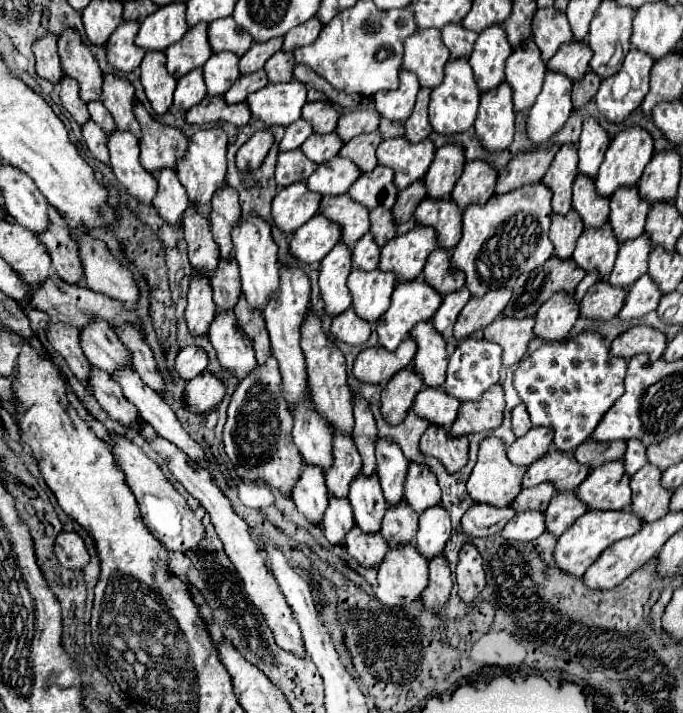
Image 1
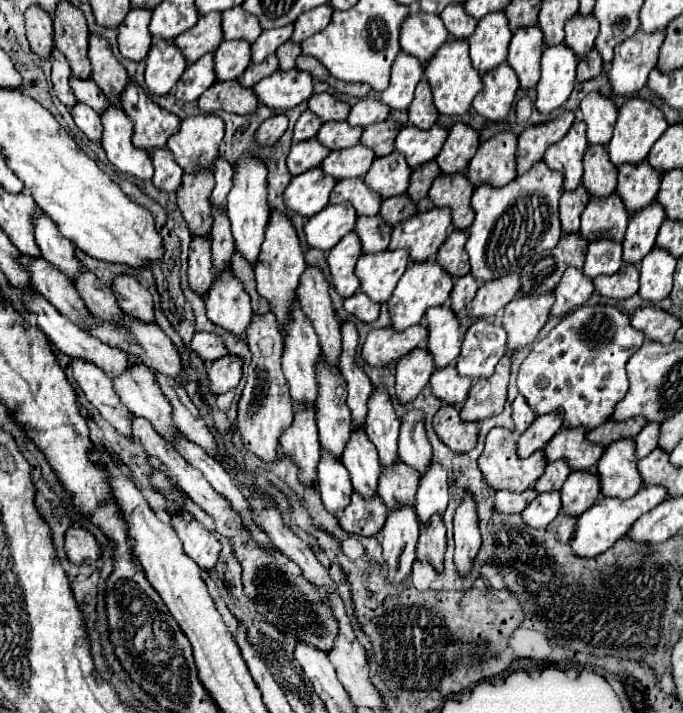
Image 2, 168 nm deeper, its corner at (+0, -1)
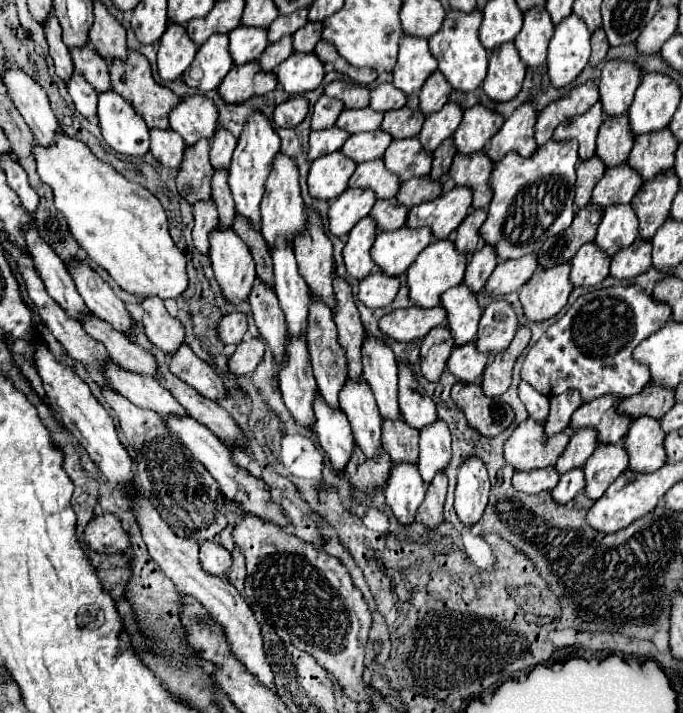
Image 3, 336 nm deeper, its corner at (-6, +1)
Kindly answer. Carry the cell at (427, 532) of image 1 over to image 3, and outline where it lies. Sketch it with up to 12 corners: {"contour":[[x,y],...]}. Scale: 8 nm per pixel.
{"contour":[[434,420],[420,432],[418,470],[426,484],[450,462],[450,430]]}

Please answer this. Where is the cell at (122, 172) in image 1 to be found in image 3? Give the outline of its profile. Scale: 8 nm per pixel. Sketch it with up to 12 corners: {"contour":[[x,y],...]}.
{"contour":[[98,94],[104,142],[118,154],[150,150],[146,122],[132,104]]}

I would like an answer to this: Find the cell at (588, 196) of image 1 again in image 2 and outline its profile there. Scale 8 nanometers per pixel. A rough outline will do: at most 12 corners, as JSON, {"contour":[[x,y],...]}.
{"contour":[[588,146],[582,184],[590,198],[616,192],[604,146]]}

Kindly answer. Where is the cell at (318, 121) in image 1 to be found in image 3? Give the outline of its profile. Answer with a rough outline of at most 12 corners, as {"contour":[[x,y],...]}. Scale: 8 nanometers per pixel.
{"contour":[[336,80],[324,94],[342,100],[346,108],[366,108],[370,90]]}

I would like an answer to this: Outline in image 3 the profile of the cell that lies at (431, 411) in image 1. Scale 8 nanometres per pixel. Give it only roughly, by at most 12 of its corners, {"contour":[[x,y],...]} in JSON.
{"contour":[[470,344],[456,346],[448,370],[460,382],[482,376],[488,356]]}

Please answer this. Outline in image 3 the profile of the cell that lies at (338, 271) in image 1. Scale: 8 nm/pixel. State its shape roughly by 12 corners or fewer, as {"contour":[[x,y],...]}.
{"contour":[[362,218],[348,234],[344,262],[348,274],[362,280],[376,266],[370,248],[376,224]]}

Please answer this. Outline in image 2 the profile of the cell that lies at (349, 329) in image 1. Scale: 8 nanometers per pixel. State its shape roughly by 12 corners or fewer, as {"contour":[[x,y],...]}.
{"contour":[[360,290],[344,300],[344,310],[372,324],[380,306]]}

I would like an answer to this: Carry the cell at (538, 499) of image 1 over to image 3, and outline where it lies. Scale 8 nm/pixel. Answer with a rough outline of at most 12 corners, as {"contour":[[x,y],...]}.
{"contour":[[596,428],[574,430],[558,474],[582,466],[598,446]]}

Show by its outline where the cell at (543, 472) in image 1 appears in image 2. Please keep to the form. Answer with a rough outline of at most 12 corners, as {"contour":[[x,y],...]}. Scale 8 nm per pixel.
{"contour":[[562,428],[544,448],[546,464],[566,460],[588,472],[604,448],[582,428]]}

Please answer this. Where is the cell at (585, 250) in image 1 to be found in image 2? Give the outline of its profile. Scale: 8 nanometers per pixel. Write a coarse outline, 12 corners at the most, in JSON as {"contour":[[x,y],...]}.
{"contour":[[620,198],[588,202],[580,236],[622,242],[628,212]]}

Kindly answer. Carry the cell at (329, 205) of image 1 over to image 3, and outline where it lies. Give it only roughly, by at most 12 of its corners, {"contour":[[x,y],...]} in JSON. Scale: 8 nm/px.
{"contour":[[384,160],[358,164],[350,188],[372,188],[376,198],[394,198],[398,176]]}

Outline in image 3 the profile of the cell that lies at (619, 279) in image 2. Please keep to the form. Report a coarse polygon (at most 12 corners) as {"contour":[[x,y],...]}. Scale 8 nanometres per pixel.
{"contour":[[634,240],[612,258],[610,276],[630,280],[652,266],[652,242]]}

